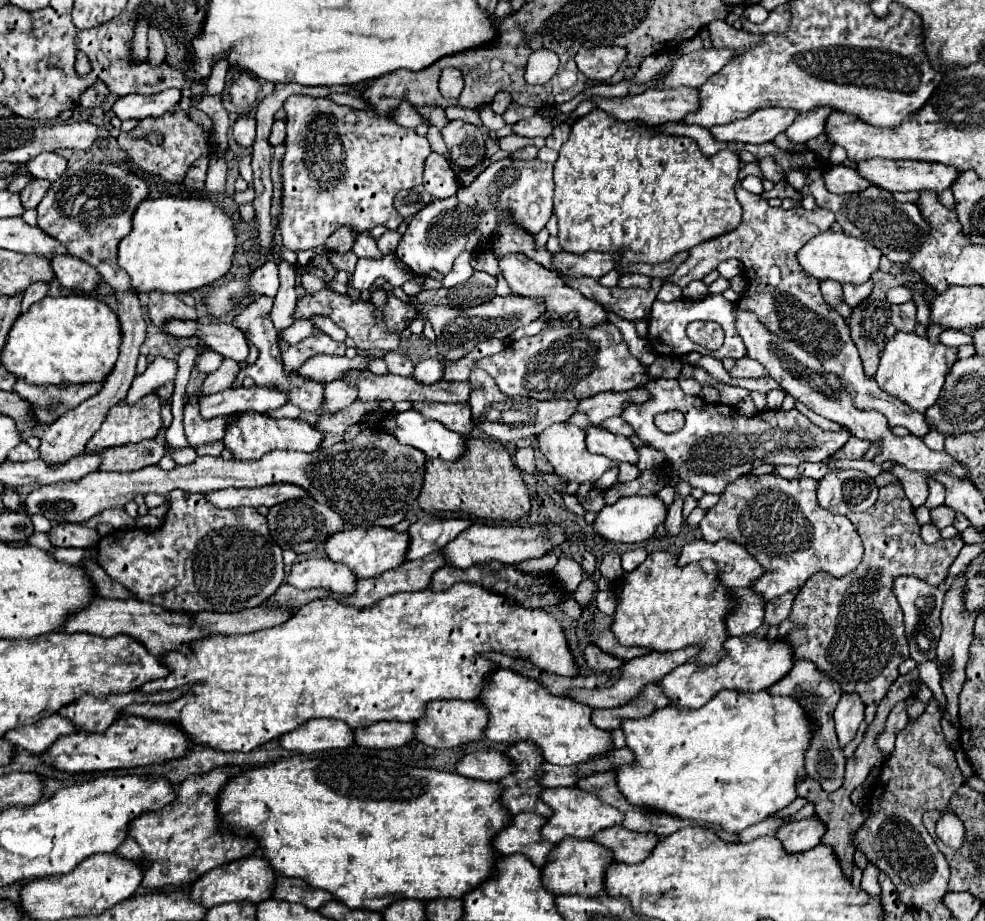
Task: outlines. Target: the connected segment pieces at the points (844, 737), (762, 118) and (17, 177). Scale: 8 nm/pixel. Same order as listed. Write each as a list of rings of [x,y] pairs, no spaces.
[[[842,696],[834,710],[834,720],[836,720],[836,734],[840,748],[846,748],[846,744],[854,740],[864,720],[864,704],[860,704],[856,696]]]
[[[778,106],[762,108],[742,120],[734,120],[724,126],[712,126],[710,134],[718,142],[764,144],[764,142],[772,142],[776,134],[784,132],[788,124],[792,124],[796,114],[798,114],[796,110],[778,108]]]
[[[16,172],[12,178],[10,178],[10,182],[8,182],[8,192],[12,192],[12,194],[20,194],[30,182],[32,182],[34,178],[32,178],[32,174],[22,174],[22,172]]]

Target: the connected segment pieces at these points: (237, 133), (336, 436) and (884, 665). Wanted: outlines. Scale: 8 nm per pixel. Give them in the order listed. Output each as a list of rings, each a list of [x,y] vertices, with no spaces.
[[[240,116],[236,122],[234,122],[234,126],[232,126],[232,136],[234,136],[234,140],[236,140],[236,144],[240,144],[240,146],[252,146],[252,142],[254,142],[254,134],[256,132],[256,120],[254,120],[254,116]]]
[[[358,400],[346,408],[344,412],[336,412],[336,416],[326,416],[324,420],[318,420],[316,422],[316,428],[322,432],[322,444],[320,448],[330,448],[338,442],[342,442],[342,434],[348,426],[352,424],[358,424],[360,422],[360,416],[366,412],[366,410],[372,410],[376,404],[360,404]]]
[[[890,484],[880,488],[878,500],[872,508],[866,512],[852,512],[848,520],[858,530],[862,544],[864,544],[864,560],[856,572],[836,580],[828,574],[816,574],[812,576],[794,598],[792,610],[790,610],[790,622],[796,626],[786,634],[786,642],[792,646],[792,652],[796,658],[810,660],[816,664],[816,668],[836,680],[846,694],[858,694],[860,700],[868,704],[880,704],[886,696],[892,682],[900,676],[898,666],[910,656],[908,654],[908,640],[904,634],[904,618],[900,612],[900,604],[896,596],[892,596],[892,580],[896,576],[916,576],[930,585],[938,586],[944,582],[948,568],[956,560],[960,548],[964,542],[960,536],[954,536],[950,540],[940,540],[936,544],[924,544],[918,536],[918,522],[914,516],[914,508],[910,500],[906,498],[900,484]]]

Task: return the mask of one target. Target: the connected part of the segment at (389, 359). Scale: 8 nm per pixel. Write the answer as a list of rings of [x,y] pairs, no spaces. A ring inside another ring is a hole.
[[[388,352],[388,354],[384,354],[384,362],[386,362],[390,374],[412,376],[414,362],[410,362],[410,360],[408,360],[406,356],[402,356],[402,354],[398,354],[398,352]]]

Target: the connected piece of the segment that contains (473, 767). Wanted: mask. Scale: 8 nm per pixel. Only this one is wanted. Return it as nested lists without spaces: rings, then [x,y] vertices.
[[[472,752],[456,764],[456,774],[486,782],[498,782],[512,770],[512,762],[502,752]]]

